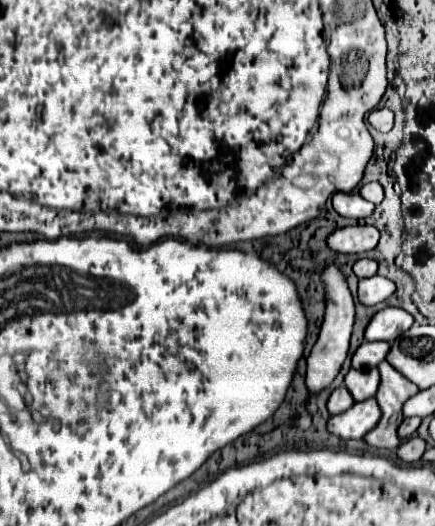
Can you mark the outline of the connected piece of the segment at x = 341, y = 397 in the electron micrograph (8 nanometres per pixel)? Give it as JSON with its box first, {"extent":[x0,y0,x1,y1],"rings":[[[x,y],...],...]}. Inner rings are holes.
{"extent":[327,385,355,415],"rings":[[[341,385],[341,387],[337,387],[337,389],[331,393],[331,397],[329,397],[329,401],[327,401],[327,409],[329,409],[331,415],[339,415],[339,413],[347,411],[349,407],[353,407],[353,403],[355,403],[355,399],[353,399],[351,393],[347,391],[347,387]]]}

